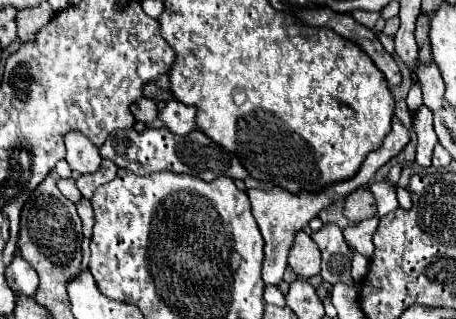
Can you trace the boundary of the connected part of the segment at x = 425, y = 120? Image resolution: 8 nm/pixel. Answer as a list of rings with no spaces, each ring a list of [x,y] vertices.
[[[420,106],[416,110],[418,118],[414,118],[412,126],[416,130],[416,136],[418,136],[418,148],[416,148],[416,162],[424,168],[430,166],[432,162],[432,153],[438,138],[436,138],[436,132],[432,128],[432,110],[428,106]]]

